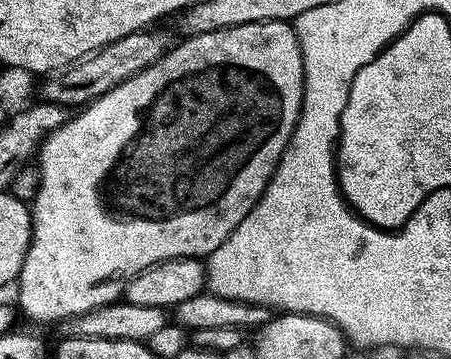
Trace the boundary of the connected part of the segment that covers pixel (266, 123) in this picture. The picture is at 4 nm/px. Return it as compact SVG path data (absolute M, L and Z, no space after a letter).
M289 21L245 22L226 30L196 34L182 41L186 42L171 50L169 47L159 62L124 80L104 96L79 109L64 125L46 134L36 158L40 167L40 186L32 203L30 247L16 279L17 305L20 310L22 305L22 310L28 317L42 318L46 324L65 323L72 318L86 316L95 310L119 303L128 283L148 268L173 258L202 260L213 254L242 223L244 216L248 216L250 209L262 199L266 185L278 168L278 161L282 159L286 145L290 143L294 126L302 112L302 49L294 34L293 25Z

